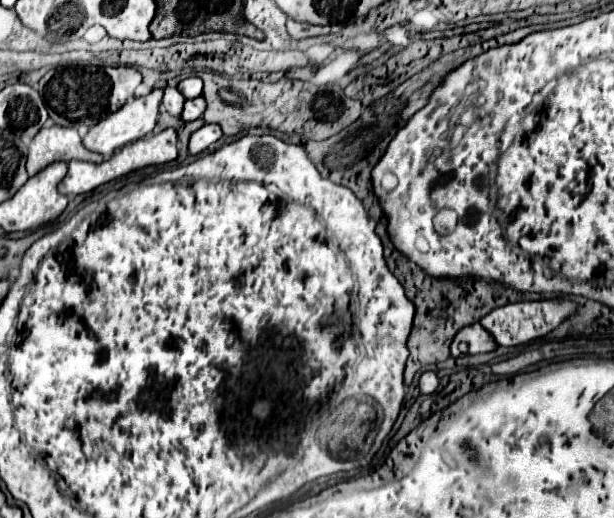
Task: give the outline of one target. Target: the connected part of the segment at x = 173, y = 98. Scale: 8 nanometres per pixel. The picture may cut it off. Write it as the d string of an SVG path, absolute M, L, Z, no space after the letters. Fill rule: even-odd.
M165 88L163 106L167 108L167 112L169 112L171 116L181 116L183 102L185 102L185 96L183 96L177 88Z

